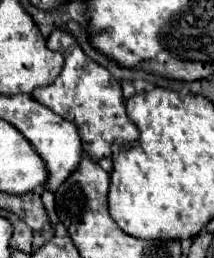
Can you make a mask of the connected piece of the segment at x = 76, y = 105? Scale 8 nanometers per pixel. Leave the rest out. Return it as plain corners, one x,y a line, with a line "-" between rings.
54,29
50,33
48,47
62,51
64,69
56,77
56,81
36,89
32,93
32,97
36,101
40,101
42,105
46,105
48,109
52,109
56,115
72,121
80,131
84,151
90,153
94,159
102,159
106,155
112,155
110,147
112,147
114,139
118,139
118,137
122,137
124,141
136,141
138,129
134,127
134,123
126,115
122,89
120,89
120,83
112,77
112,73
106,67
98,65
94,59
90,59
82,51
78,41
62,29

